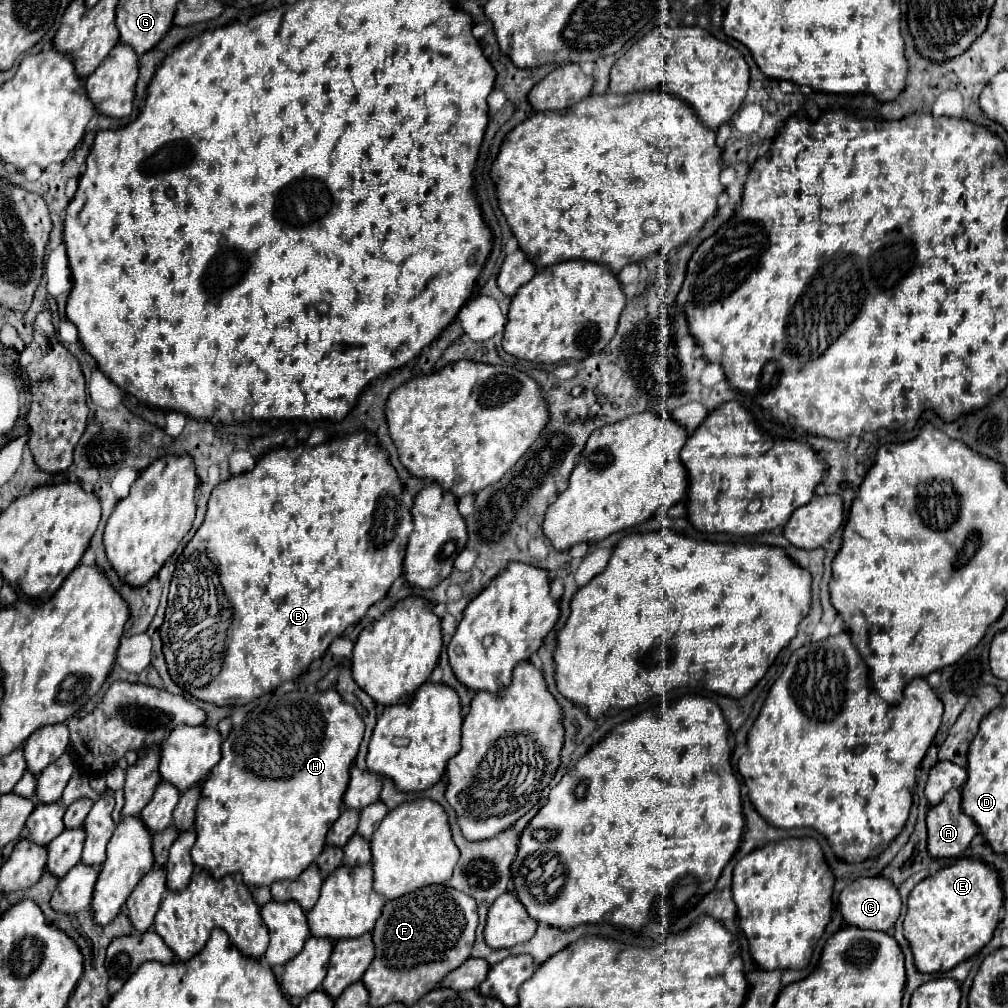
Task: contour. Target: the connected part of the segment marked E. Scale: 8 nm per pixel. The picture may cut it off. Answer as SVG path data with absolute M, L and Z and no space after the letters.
M958 859L938 873L922 879L908 897L904 937L910 943L920 973L946 973L978 953L998 925L1002 909L1000 875L978 859Z

